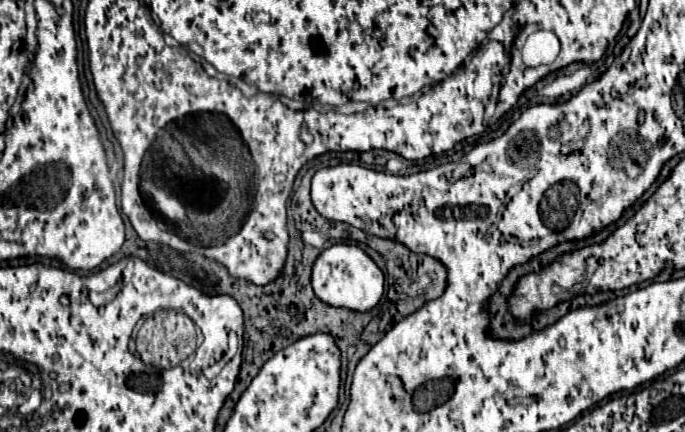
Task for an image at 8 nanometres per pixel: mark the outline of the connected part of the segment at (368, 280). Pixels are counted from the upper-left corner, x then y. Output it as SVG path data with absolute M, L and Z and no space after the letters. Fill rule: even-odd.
M337 243L325 249L313 265L313 291L324 303L365 313L373 309L383 297L383 273L375 261L357 245Z

